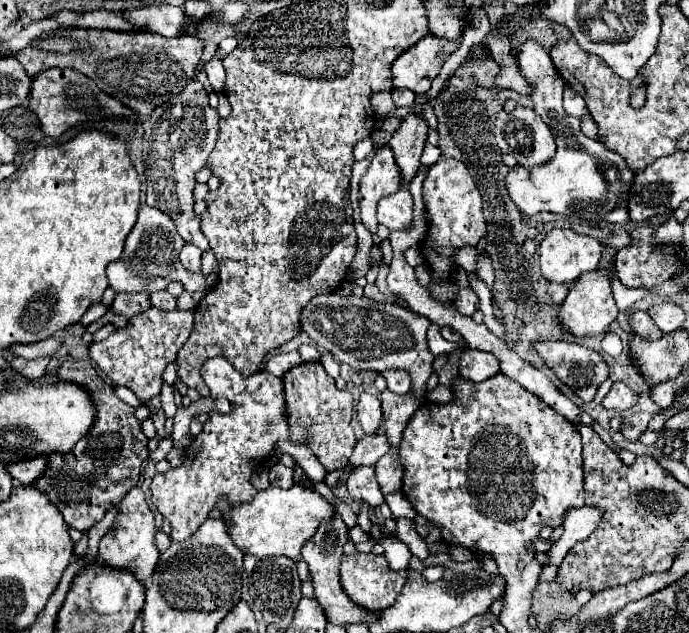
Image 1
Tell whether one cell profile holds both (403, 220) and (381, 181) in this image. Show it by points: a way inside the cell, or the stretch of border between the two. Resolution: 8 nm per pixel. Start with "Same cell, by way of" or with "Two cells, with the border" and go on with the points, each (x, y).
Two cells, with the border (379, 225), (379, 221), (377, 220), (376, 215), (378, 201), (383, 196), (396, 192), (397, 190), (399, 190), (399, 188), (402, 188), (404, 185)

